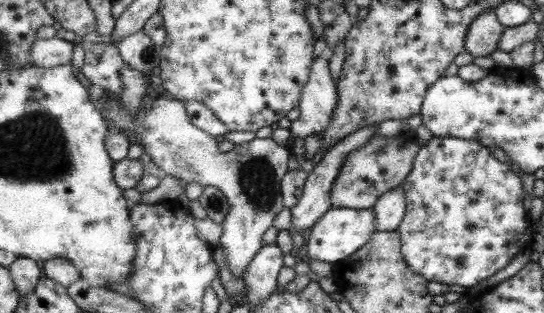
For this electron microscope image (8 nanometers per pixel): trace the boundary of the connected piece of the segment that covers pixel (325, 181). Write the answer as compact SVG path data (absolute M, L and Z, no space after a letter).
M375 123L370 127L361 129L357 133L346 136L344 140L338 142L333 148L328 149L322 161L313 168L311 176L308 178L307 184L305 185L304 196L300 198L298 205L291 209L291 227L297 229L300 233L302 231L308 231L308 229L311 230L320 221L320 218L333 208L331 191L345 159L349 156L351 151L362 147L362 145L366 145L372 137L376 137L375 129L377 125L378 123Z

